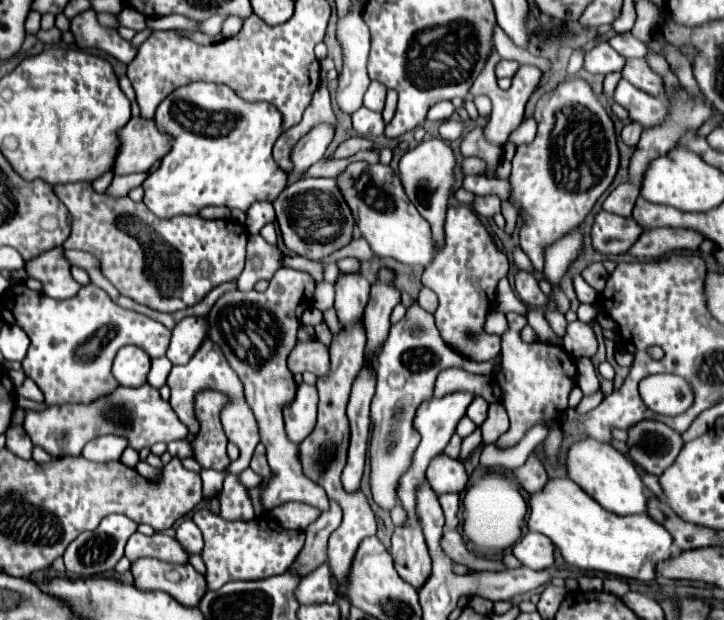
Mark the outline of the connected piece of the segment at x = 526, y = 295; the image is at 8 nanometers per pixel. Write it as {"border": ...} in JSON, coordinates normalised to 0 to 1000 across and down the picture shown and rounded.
{"border":[[[715,439],[710,465],[713,465],[718,484],[727,487],[729,494],[751,494],[751,490],[757,490],[754,474],[743,465],[743,455],[740,455],[738,442],[732,442],[732,439]]]}

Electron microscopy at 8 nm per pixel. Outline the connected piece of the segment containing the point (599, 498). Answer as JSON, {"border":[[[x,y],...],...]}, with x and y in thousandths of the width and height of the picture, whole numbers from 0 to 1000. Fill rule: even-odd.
{"border":[[[801,710],[785,726],[782,752],[785,768],[840,826],[865,832],[865,829],[887,829],[895,823],[892,784],[887,781],[876,748],[867,739],[862,739],[848,719],[823,716],[823,710]]]}

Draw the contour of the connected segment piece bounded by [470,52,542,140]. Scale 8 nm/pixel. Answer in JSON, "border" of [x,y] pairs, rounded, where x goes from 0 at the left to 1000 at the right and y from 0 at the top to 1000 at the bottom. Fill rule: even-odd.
{"border":[[[680,84],[680,97],[674,97],[674,110],[669,110],[669,116],[657,126],[657,132],[649,142],[652,155],[674,155],[680,161],[680,184],[674,200],[669,203],[669,219],[671,226],[677,226],[677,219],[704,219],[721,197],[724,190],[724,171],[732,158],[732,152],[740,145],[749,116],[740,106],[720,105],[707,126],[707,139],[702,145],[691,145],[685,135],[685,123],[682,123],[682,106],[685,106],[685,84]]]}

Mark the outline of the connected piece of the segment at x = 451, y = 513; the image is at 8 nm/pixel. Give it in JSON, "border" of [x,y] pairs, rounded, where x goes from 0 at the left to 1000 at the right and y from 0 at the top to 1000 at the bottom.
{"border":[[[613,797],[613,800],[608,800],[608,816],[613,823],[616,852],[630,852],[633,848],[633,819],[635,819],[633,797]]]}

